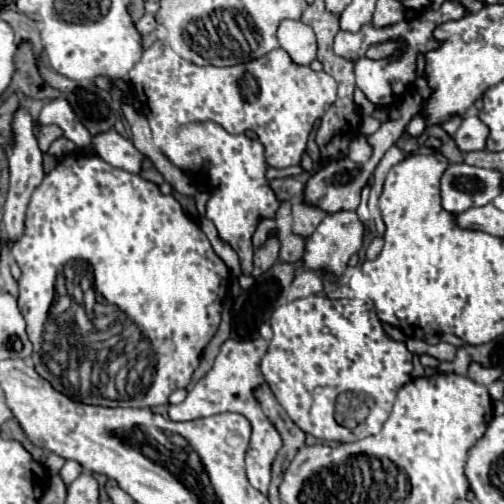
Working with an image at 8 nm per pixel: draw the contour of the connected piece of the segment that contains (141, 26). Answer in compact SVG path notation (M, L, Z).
M144 14L138 22L136 22L136 28L140 30L140 34L150 34L154 28L156 28L156 20L154 20L154 14Z

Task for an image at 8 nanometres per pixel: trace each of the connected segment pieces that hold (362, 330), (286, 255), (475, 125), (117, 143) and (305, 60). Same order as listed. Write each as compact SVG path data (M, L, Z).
M314 294L314 296L306 296L306 298L298 298L298 300L292 300L288 304L282 304L278 306L272 316L270 316L270 326L274 330L274 338L270 340L270 346L268 346L268 352L266 356L262 358L262 374L264 374L264 380L268 382L272 394L276 396L276 400L282 404L282 408L288 412L288 416L294 420L296 426L300 426L306 434L312 434L320 440L334 440L334 442L354 442L354 440L362 440L366 436L372 436L372 434L378 434L386 422L386 418L390 416L392 412L392 404L394 404L394 398L396 398L396 392L412 380L412 354L408 352L406 344L404 342L398 342L398 340L392 340L384 328L382 328L382 322L378 320L376 316L376 310L374 310L374 304L370 300L330 300L326 296L320 296L320 294Z
M290 234L288 238L284 238L280 242L280 260L284 260L284 262L300 260L304 254L304 246L306 246L306 238L302 238L298 234Z
M470 114L462 120L454 136L454 142L462 152L474 152L486 148L486 138L488 138L488 126L478 116Z
M116 130L108 132L108 164L138 174L142 160L144 154L140 154L128 138L122 138Z
M284 20L278 28L278 42L296 64L308 66L316 58L314 30L300 20Z

